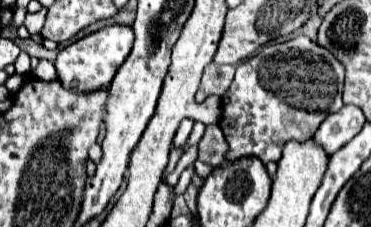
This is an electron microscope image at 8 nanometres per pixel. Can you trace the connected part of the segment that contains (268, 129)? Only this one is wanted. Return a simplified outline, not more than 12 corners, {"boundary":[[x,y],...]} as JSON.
{"boundary":[[307,36],[237,66],[225,160],[281,158],[337,112],[343,64]]}

